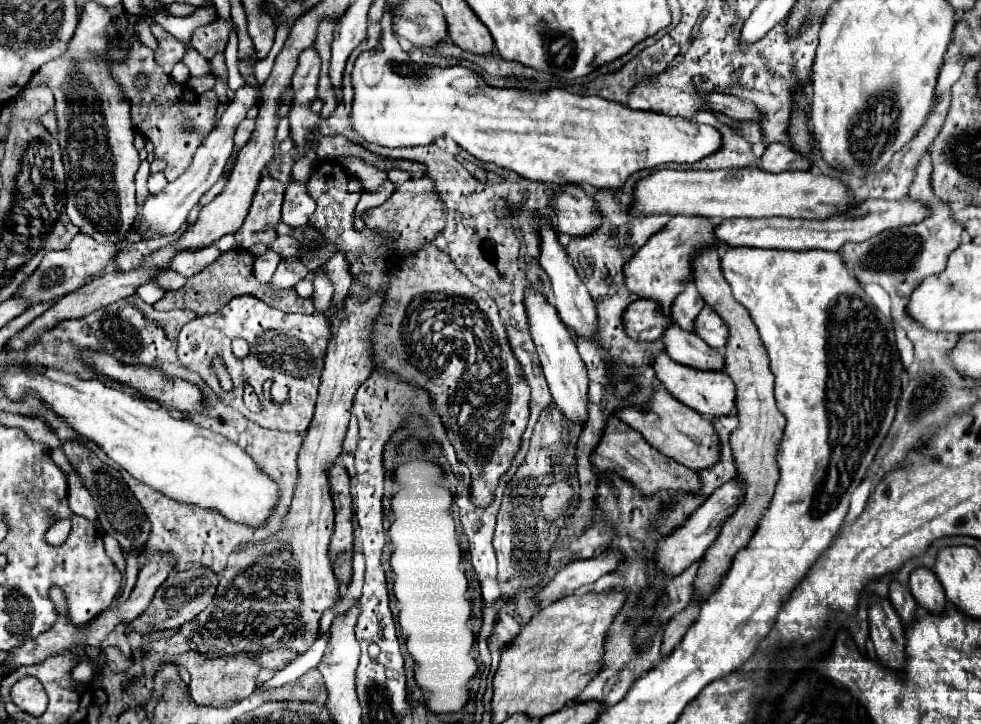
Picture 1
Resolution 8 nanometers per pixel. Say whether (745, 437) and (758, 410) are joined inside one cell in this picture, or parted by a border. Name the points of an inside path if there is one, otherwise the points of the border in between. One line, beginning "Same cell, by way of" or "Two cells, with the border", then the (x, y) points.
Same cell, by way of (751, 423)

